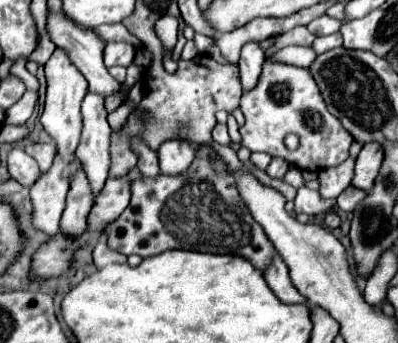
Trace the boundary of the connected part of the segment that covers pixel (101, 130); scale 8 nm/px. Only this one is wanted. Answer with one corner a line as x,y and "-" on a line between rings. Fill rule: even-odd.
87,93
83,99
83,135
77,147
77,159
83,163
97,195
105,185
109,173
109,135
111,127
105,119
105,97
99,93

